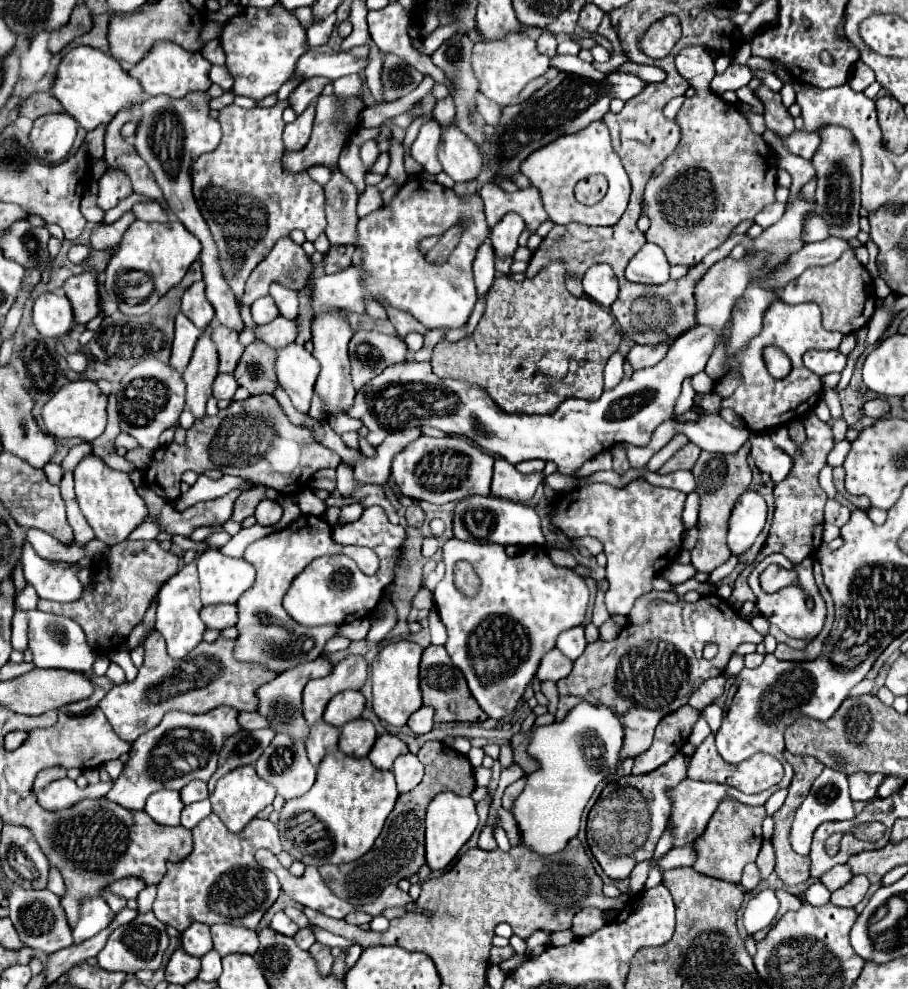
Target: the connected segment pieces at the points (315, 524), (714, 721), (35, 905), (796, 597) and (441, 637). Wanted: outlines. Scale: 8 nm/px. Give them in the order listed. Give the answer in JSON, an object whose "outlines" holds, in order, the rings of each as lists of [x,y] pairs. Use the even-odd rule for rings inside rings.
{"outlines":[[[[300,516],[292,522],[292,528],[284,528],[274,532],[258,542],[252,542],[244,558],[256,568],[256,584],[242,594],[238,600],[238,624],[240,630],[236,638],[236,652],[234,656],[242,662],[258,662],[272,670],[290,670],[298,664],[310,662],[324,652],[324,646],[330,638],[336,636],[338,626],[300,626],[288,612],[282,608],[282,598],[288,592],[292,580],[314,560],[328,554],[345,554],[355,560],[358,567],[366,575],[372,575],[378,570],[379,558],[367,547],[341,546],[334,542],[332,530],[326,520],[318,516]]],[[[710,704],[702,712],[704,712],[704,716],[706,716],[708,724],[710,724],[712,734],[716,734],[720,730],[720,726],[722,726],[722,708],[716,706],[716,704]]],[[[6,880],[10,886],[10,920],[16,928],[16,932],[22,936],[22,942],[34,950],[42,950],[46,954],[54,954],[62,948],[68,948],[74,944],[72,930],[66,922],[64,908],[60,906],[60,900],[50,894],[50,890],[22,890],[20,886],[14,886],[14,882]]],[[[770,554],[770,556],[766,556],[762,562],[758,562],[756,568],[752,570],[752,574],[748,576],[748,584],[750,584],[752,592],[754,592],[756,598],[758,598],[756,606],[758,606],[760,614],[762,614],[770,624],[778,626],[786,636],[790,636],[790,638],[800,638],[800,640],[806,640],[806,642],[810,642],[814,636],[818,636],[818,632],[820,632],[822,626],[824,626],[824,618],[826,618],[824,600],[822,600],[822,596],[820,596],[820,592],[818,592],[818,588],[816,588],[816,584],[814,584],[812,562],[814,562],[812,558],[806,558],[806,560],[802,560],[800,564],[792,564],[792,562],[786,560],[786,556],[782,556],[782,554]],[[770,564],[778,564],[778,566],[782,566],[782,568],[786,568],[786,570],[794,570],[796,576],[798,576],[798,582],[792,584],[792,586],[786,586],[786,588],[782,588],[782,590],[778,590],[778,592],[774,592],[774,594],[766,594],[766,592],[760,588],[758,576],[760,576],[760,572],[762,572],[766,566],[770,566]],[[808,600],[812,600],[812,606],[806,604]]],[[[434,610],[434,612],[430,612],[430,622],[432,622],[432,644],[440,644],[440,646],[444,646],[446,644],[446,626],[442,624],[442,620],[440,620],[440,616],[438,616],[438,612]]]]}

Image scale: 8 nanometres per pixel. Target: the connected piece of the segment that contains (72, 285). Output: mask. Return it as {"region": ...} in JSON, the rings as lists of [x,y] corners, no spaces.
{"region":[[[86,270],[78,276],[70,276],[64,282],[64,292],[74,308],[74,320],[78,324],[88,324],[100,310],[100,288],[98,288],[98,272]]]}

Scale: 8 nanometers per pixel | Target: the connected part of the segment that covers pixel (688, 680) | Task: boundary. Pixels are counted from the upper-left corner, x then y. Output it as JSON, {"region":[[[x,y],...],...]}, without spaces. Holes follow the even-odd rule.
{"region":[[[702,596],[698,602],[690,604],[684,600],[678,600],[674,604],[670,602],[652,602],[650,604],[650,614],[652,618],[642,624],[642,626],[624,626],[622,632],[618,634],[618,638],[604,642],[592,642],[586,646],[586,650],[582,652],[582,656],[574,662],[574,670],[570,672],[570,676],[566,676],[564,680],[558,682],[558,692],[560,696],[576,696],[576,698],[560,698],[558,702],[558,710],[556,710],[556,720],[562,720],[566,716],[566,712],[570,708],[574,708],[578,704],[578,700],[586,700],[590,704],[610,704],[614,706],[616,714],[622,718],[624,730],[626,730],[626,746],[622,748],[622,758],[636,758],[638,754],[646,752],[648,746],[652,744],[654,738],[654,728],[658,726],[658,722],[682,708],[690,694],[706,680],[706,678],[714,678],[720,676],[732,656],[732,652],[736,650],[738,644],[742,642],[752,642],[752,644],[760,644],[764,642],[764,636],[758,634],[750,622],[742,620],[734,608],[728,606],[726,600],[718,598],[718,596]],[[706,644],[716,644],[718,646],[718,654],[712,660],[704,660],[702,650]]]}

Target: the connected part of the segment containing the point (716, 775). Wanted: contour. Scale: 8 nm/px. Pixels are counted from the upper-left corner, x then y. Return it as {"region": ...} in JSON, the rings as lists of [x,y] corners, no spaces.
{"region":[[[710,734],[694,752],[694,756],[690,758],[690,766],[688,766],[688,776],[692,780],[706,780],[706,782],[720,782],[720,784],[730,784],[734,788],[738,788],[744,794],[758,794],[762,790],[768,790],[770,786],[778,784],[782,780],[784,768],[782,764],[770,756],[770,754],[754,754],[754,758],[748,758],[739,764],[728,764],[722,760],[722,756],[718,754],[716,746],[714,746],[714,736]]]}

